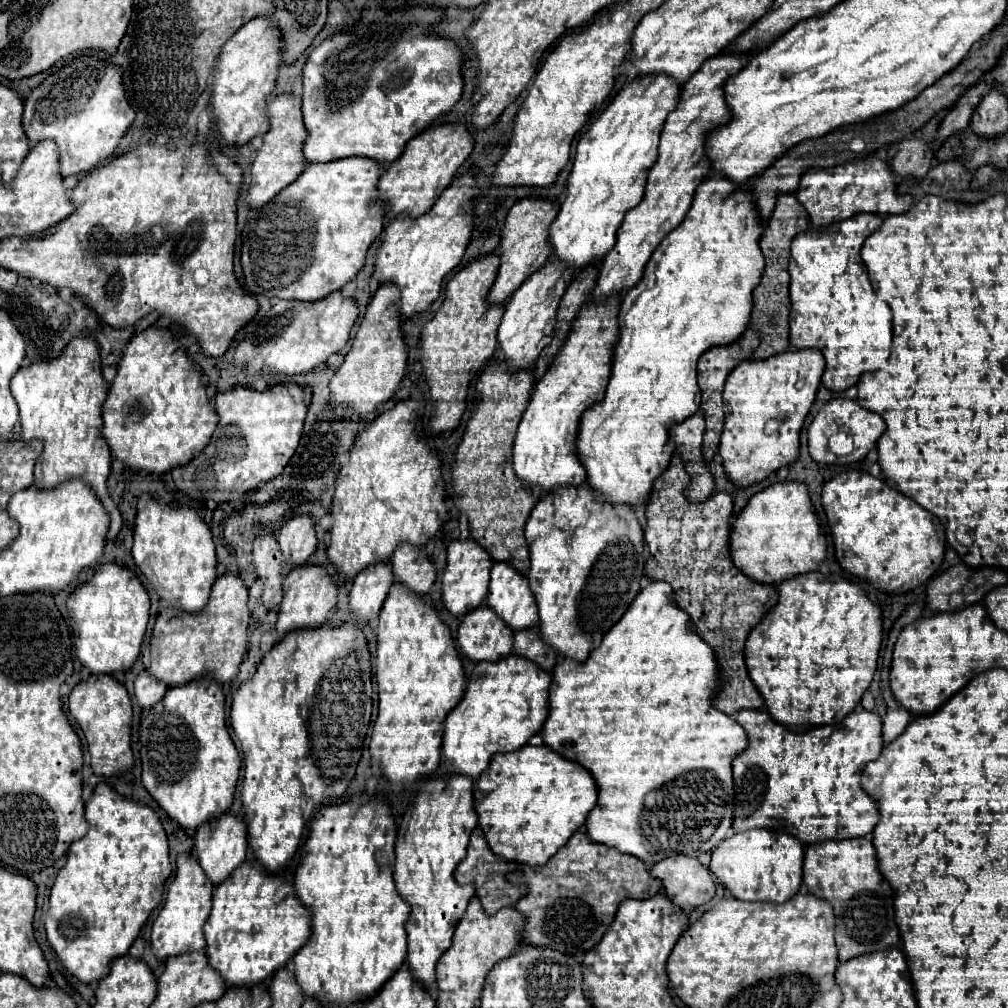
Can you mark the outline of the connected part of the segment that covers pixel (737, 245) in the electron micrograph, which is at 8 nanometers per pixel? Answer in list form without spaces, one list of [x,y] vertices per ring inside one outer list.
[[[710,175],[702,181],[702,185],[696,189],[696,195],[694,195],[694,201],[692,201],[692,207],[688,211],[688,215],[684,217],[684,221],[672,231],[668,233],[668,237],[664,237],[664,241],[656,247],[656,251],[652,253],[650,261],[646,263],[646,271],[644,271],[644,277],[638,285],[634,285],[624,297],[622,297],[622,303],[620,303],[620,311],[618,311],[618,341],[614,343],[614,349],[612,349],[612,367],[610,367],[610,379],[608,379],[608,387],[606,387],[606,393],[604,393],[604,399],[598,401],[596,405],[588,407],[584,413],[582,413],[582,419],[580,419],[580,427],[578,427],[578,437],[576,437],[576,453],[578,453],[578,459],[580,463],[584,465],[586,469],[586,475],[588,475],[588,485],[592,491],[598,493],[598,499],[602,499],[604,503],[610,503],[610,505],[628,505],[628,507],[636,507],[638,503],[646,503],[650,493],[652,493],[652,487],[654,487],[654,481],[660,473],[664,473],[664,469],[668,467],[670,463],[670,455],[674,449],[666,449],[668,441],[670,441],[670,429],[672,425],[678,425],[682,423],[684,419],[688,419],[690,415],[694,415],[698,409],[700,409],[700,387],[698,387],[698,381],[696,381],[696,363],[698,363],[698,357],[714,347],[714,345],[728,345],[732,341],[736,341],[748,327],[748,321],[750,321],[750,311],[752,311],[752,289],[760,283],[760,275],[764,271],[764,255],[758,247],[758,239],[762,235],[762,223],[760,223],[760,217],[752,205],[752,195],[750,195],[750,185],[732,185],[728,179],[720,177],[720,175]]]

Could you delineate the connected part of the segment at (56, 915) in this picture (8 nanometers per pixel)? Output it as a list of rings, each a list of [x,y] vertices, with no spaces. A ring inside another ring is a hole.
[[[100,783],[94,789],[92,799],[86,803],[86,821],[88,833],[70,845],[68,861],[52,885],[44,929],[48,943],[66,971],[80,983],[90,985],[108,975],[108,965],[114,959],[128,953],[140,933],[140,927],[146,923],[152,909],[158,907],[164,883],[172,873],[172,865],[168,859],[168,839],[158,815],[146,805],[120,797],[108,785]]]

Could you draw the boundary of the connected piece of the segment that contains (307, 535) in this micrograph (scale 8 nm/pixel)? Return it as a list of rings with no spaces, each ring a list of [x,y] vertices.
[[[298,515],[292,521],[288,521],[278,531],[278,543],[280,543],[280,553],[284,555],[286,561],[292,563],[292,567],[300,567],[308,563],[318,543],[310,517]]]

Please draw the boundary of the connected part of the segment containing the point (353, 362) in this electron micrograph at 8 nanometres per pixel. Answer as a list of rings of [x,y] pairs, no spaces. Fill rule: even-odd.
[[[384,285],[372,297],[366,315],[358,327],[358,333],[352,341],[350,351],[344,357],[344,363],[334,373],[330,381],[330,401],[328,407],[340,405],[340,413],[344,419],[358,415],[360,419],[368,417],[378,409],[380,403],[386,403],[394,391],[398,389],[404,367],[406,367],[406,349],[402,341],[400,329],[400,313],[398,313],[398,289],[392,285]],[[354,401],[354,403],[350,403]]]

